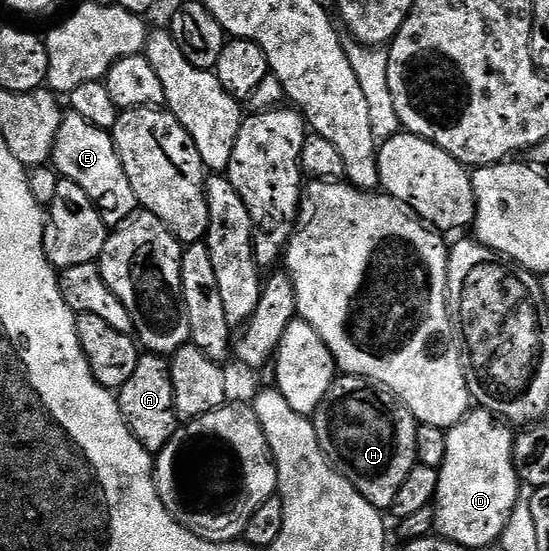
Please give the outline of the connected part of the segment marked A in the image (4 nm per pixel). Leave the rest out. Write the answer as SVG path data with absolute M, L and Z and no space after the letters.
M143 353L136 364L136 372L132 372L128 384L117 391L116 397L120 412L138 443L151 452L164 449L180 425L179 416L174 411L169 361L160 354Z

